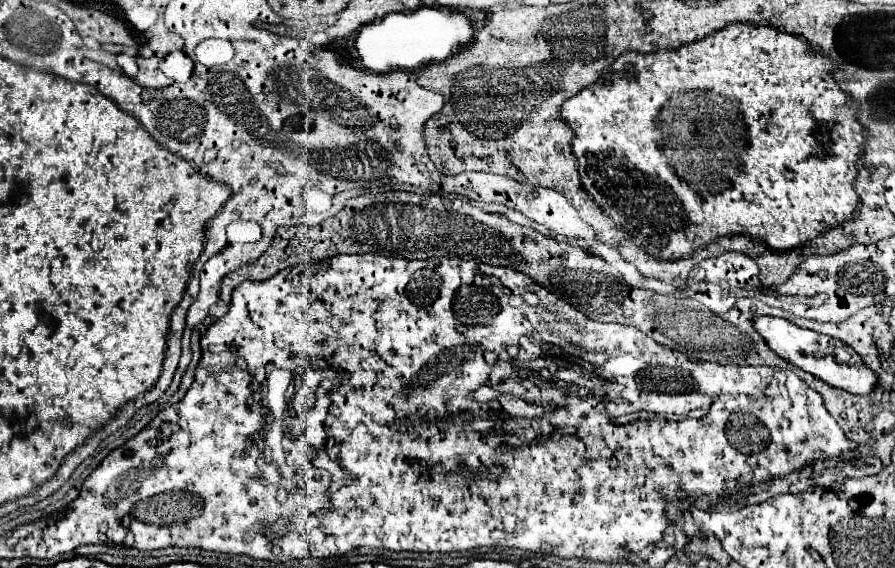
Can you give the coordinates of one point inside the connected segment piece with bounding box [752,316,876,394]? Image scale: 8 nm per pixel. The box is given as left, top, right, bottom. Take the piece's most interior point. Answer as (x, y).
(835, 363)

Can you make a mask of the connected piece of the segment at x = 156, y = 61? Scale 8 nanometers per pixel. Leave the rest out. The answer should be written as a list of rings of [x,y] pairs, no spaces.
[[[136,56],[136,62],[138,62],[138,74],[136,74],[134,82],[138,86],[164,88],[164,86],[172,84],[172,80],[168,76],[164,76],[164,72],[160,70],[160,58],[156,58],[156,56],[152,56],[152,58]]]

